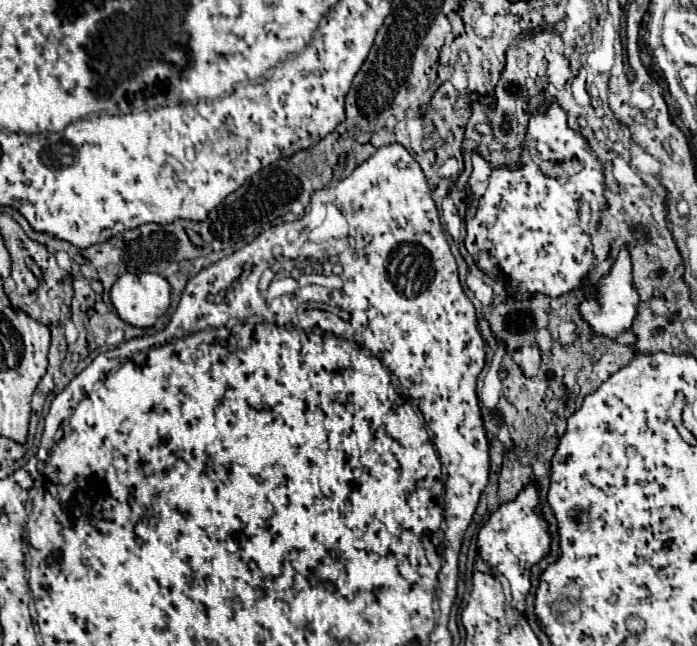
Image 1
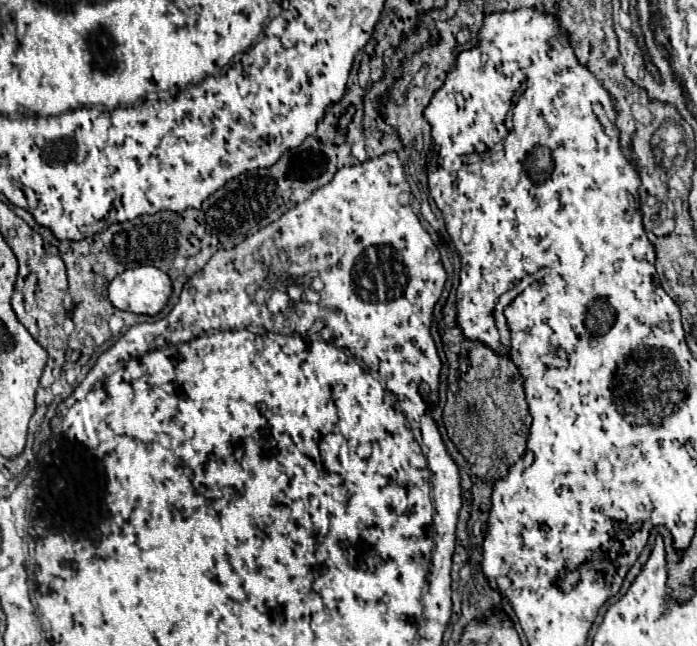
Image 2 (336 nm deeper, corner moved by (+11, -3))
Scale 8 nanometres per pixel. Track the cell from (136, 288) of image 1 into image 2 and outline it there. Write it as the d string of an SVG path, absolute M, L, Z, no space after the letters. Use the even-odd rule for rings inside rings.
M150 265L128 269L108 285L108 299L116 309L156 315L164 309L172 295L170 277Z

